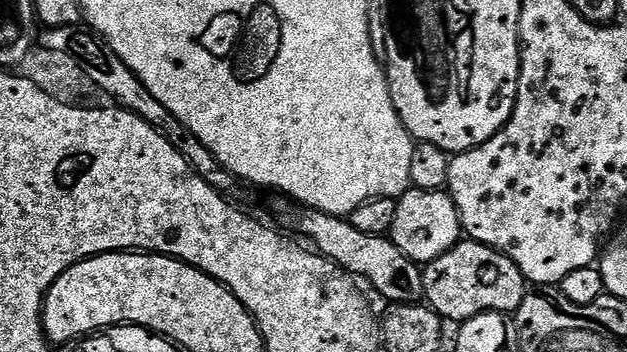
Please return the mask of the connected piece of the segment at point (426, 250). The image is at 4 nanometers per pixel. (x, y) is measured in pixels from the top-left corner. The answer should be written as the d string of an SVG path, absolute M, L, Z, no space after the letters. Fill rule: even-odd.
M410 187L397 200L391 239L395 246L399 246L399 250L403 250L408 260L421 266L429 264L435 258L447 254L447 250L454 248L462 236L461 216L448 191L432 192Z

